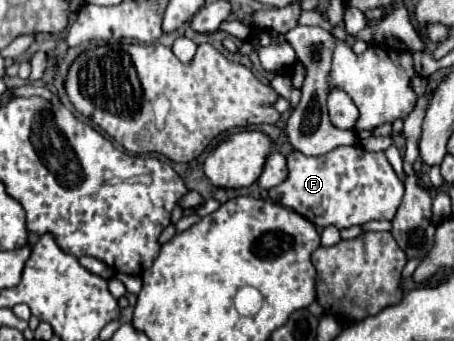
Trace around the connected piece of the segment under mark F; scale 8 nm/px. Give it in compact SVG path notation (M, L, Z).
M360 144L338 146L314 158L290 152L286 160L288 178L270 188L268 194L274 202L292 208L320 228L330 224L336 228L350 228L370 220L392 220L404 196L404 182L398 178L384 152L368 152Z

